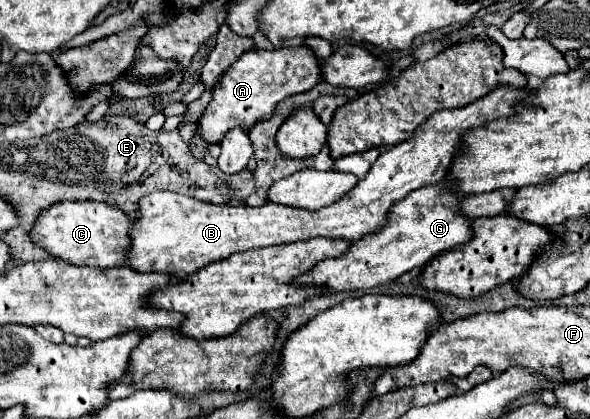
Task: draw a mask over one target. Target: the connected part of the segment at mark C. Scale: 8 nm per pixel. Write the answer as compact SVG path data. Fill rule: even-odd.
M61 201L53 205L33 227L33 241L51 255L77 265L89 267L123 267L131 249L129 231L135 225L125 211L99 201Z

